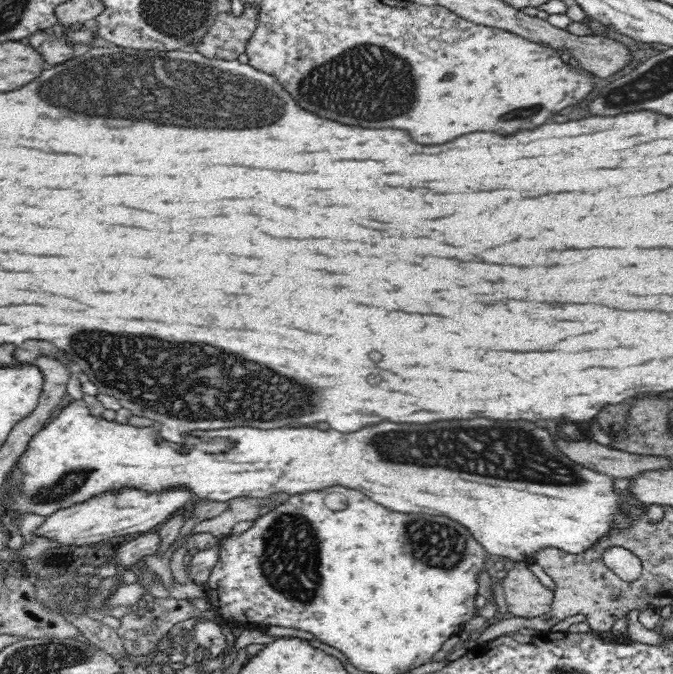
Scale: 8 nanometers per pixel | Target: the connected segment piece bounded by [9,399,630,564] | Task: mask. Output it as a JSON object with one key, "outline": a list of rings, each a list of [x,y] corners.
{"outline":[[[83,399],[73,400],[67,406],[61,408],[59,413],[54,416],[50,423],[45,428],[40,429],[40,432],[28,442],[27,451],[22,454],[17,465],[14,467],[14,476],[9,482],[10,485],[16,485],[20,487],[24,495],[17,495],[15,497],[15,504],[10,507],[10,511],[16,514],[24,514],[24,512],[30,512],[30,514],[39,514],[41,516],[48,517],[56,510],[60,508],[68,508],[72,504],[78,504],[78,502],[84,502],[100,492],[110,492],[110,490],[118,490],[118,486],[123,487],[124,484],[130,484],[130,486],[144,488],[144,490],[164,490],[164,487],[171,487],[172,485],[186,485],[186,487],[192,488],[194,494],[197,494],[201,498],[207,498],[214,502],[228,502],[230,498],[240,498],[240,496],[249,496],[249,498],[264,498],[272,492],[288,492],[288,494],[298,494],[298,492],[304,492],[304,490],[318,490],[318,488],[326,488],[326,486],[334,486],[334,484],[340,484],[340,486],[346,486],[346,488],[354,488],[354,490],[360,490],[364,492],[366,496],[370,496],[374,502],[390,508],[390,510],[400,510],[400,512],[428,512],[428,514],[442,514],[446,518],[450,518],[456,522],[460,522],[463,526],[470,529],[472,536],[485,548],[489,557],[494,559],[508,558],[512,561],[523,564],[525,561],[529,561],[532,554],[536,554],[536,550],[542,550],[545,546],[554,546],[561,548],[565,552],[571,554],[580,554],[584,550],[588,550],[588,547],[600,537],[607,537],[609,529],[612,526],[621,526],[621,528],[628,528],[630,521],[622,517],[622,511],[620,508],[626,505],[618,506],[618,496],[615,494],[612,488],[612,476],[596,472],[584,468],[583,466],[576,466],[566,460],[552,444],[550,440],[550,434],[546,430],[540,430],[536,424],[532,422],[490,422],[490,420],[484,420],[484,418],[474,418],[474,420],[458,420],[458,422],[436,422],[436,424],[428,424],[428,426],[412,426],[412,424],[390,424],[390,422],[382,422],[380,426],[374,426],[374,428],[364,428],[356,434],[340,434],[336,430],[328,430],[328,432],[322,432],[322,430],[316,430],[316,428],[276,428],[276,430],[256,430],[256,428],[230,428],[230,430],[212,430],[206,431],[208,438],[224,438],[228,442],[232,442],[234,446],[228,448],[228,452],[220,452],[220,454],[204,454],[204,452],[198,452],[198,450],[192,450],[188,454],[178,454],[174,450],[174,446],[170,446],[171,441],[165,441],[161,438],[154,438],[158,432],[157,425],[151,425],[148,427],[134,427],[127,424],[116,423],[114,420],[106,421],[101,416],[93,417],[89,412],[89,408]]]}

